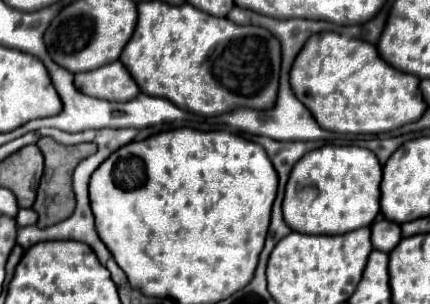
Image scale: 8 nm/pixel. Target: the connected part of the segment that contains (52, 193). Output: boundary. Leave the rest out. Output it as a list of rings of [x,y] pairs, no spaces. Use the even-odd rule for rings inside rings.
[[[41,137],[37,141],[41,153],[45,155],[45,171],[43,171],[43,177],[41,177],[41,183],[39,183],[39,189],[37,189],[37,199],[33,203],[33,209],[37,211],[39,215],[39,221],[37,221],[37,227],[51,227],[67,217],[71,217],[73,209],[75,209],[75,193],[73,193],[73,185],[71,185],[71,175],[73,175],[73,169],[77,167],[79,161],[83,161],[85,157],[93,155],[97,151],[97,145],[95,143],[81,143],[81,145],[61,145],[57,141],[53,141],[51,137]]]

